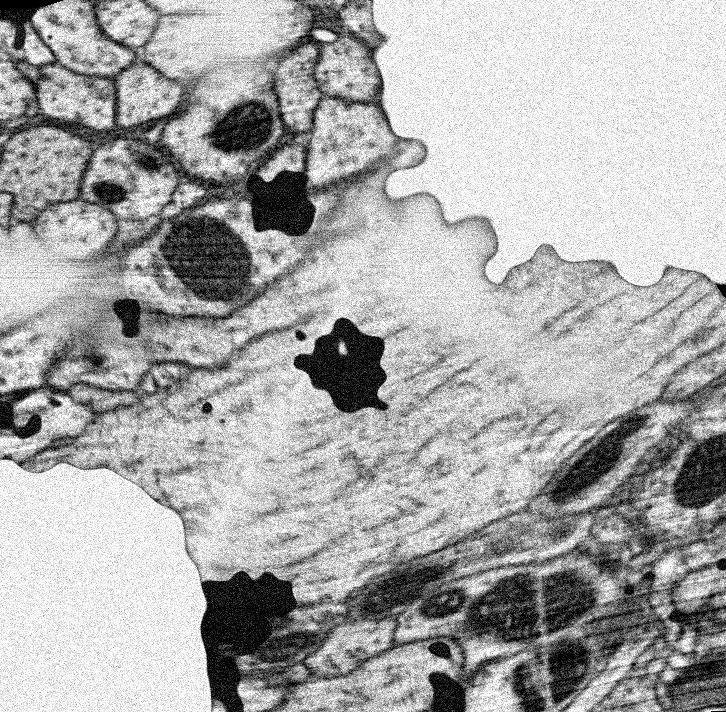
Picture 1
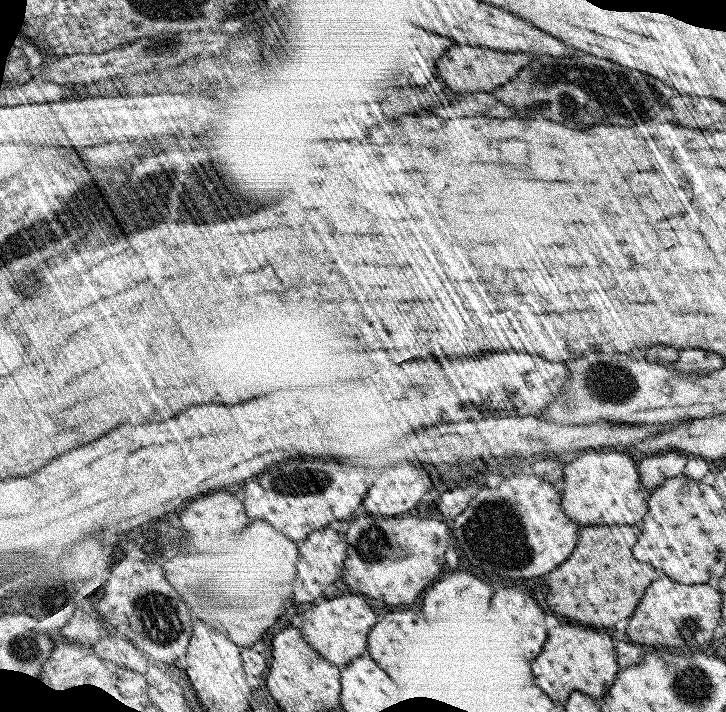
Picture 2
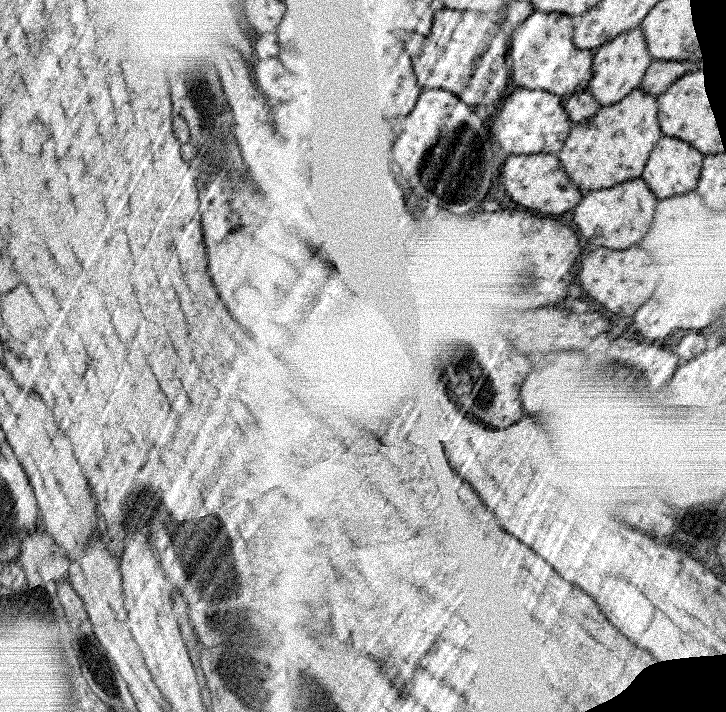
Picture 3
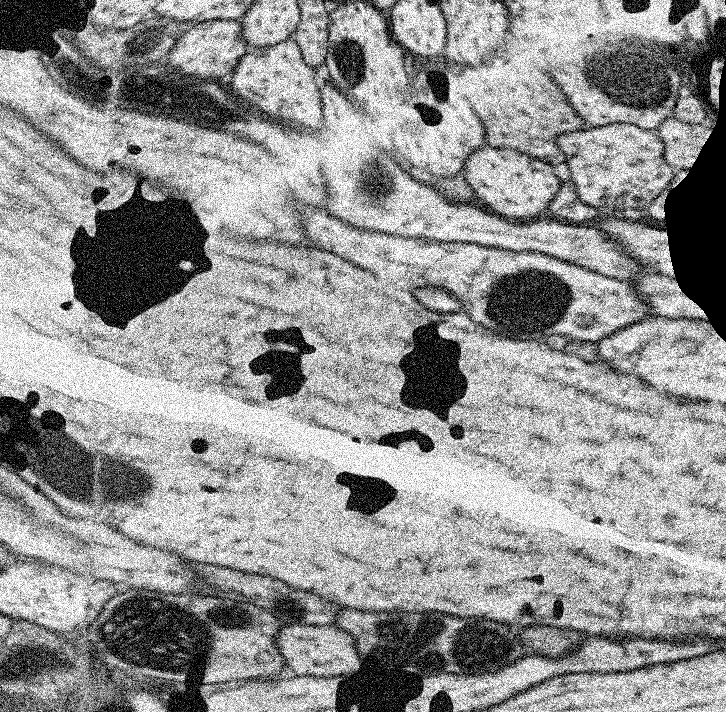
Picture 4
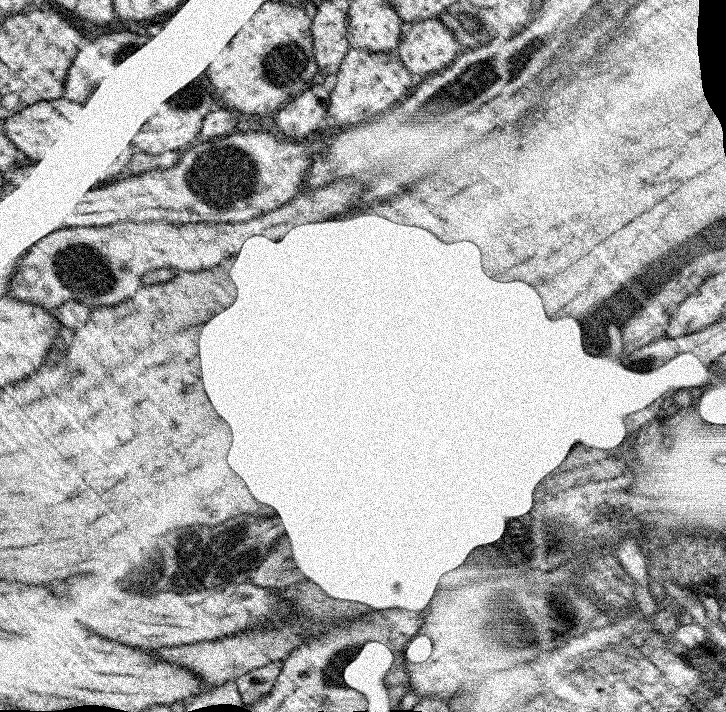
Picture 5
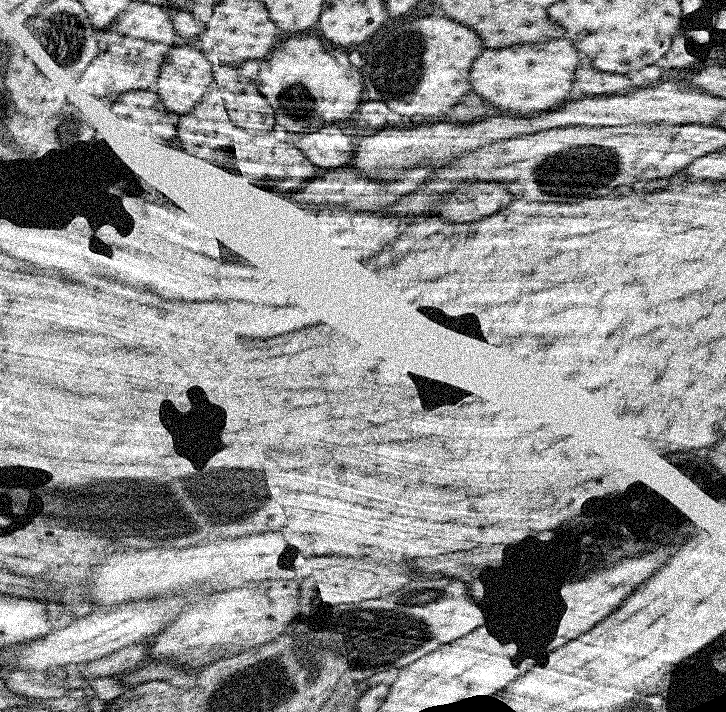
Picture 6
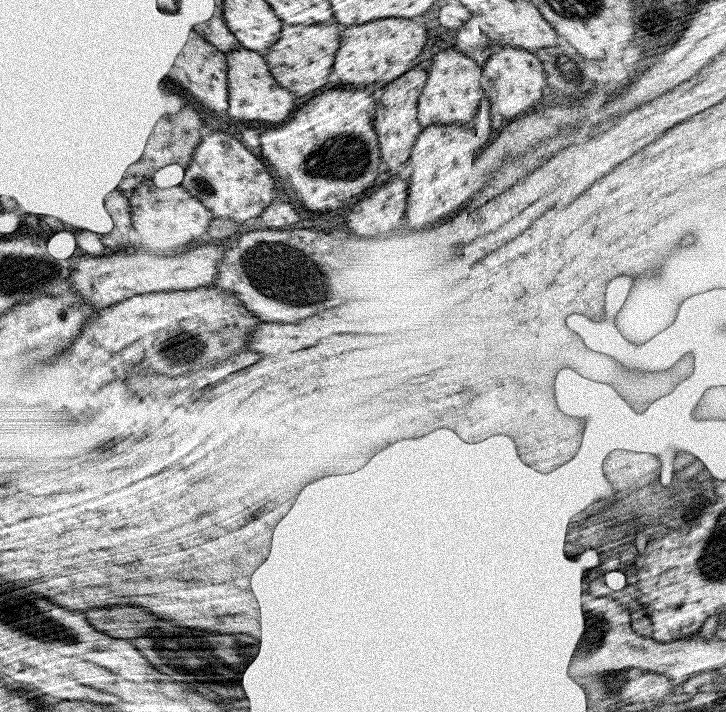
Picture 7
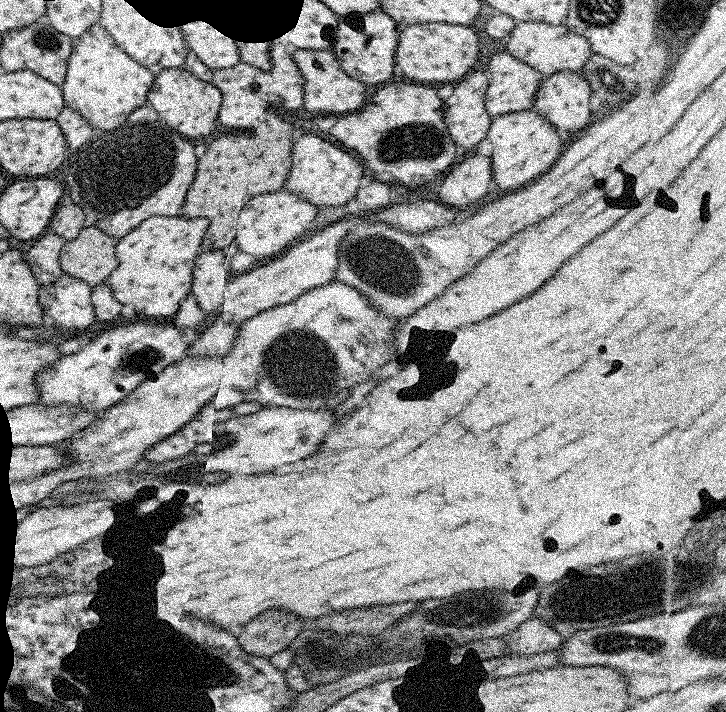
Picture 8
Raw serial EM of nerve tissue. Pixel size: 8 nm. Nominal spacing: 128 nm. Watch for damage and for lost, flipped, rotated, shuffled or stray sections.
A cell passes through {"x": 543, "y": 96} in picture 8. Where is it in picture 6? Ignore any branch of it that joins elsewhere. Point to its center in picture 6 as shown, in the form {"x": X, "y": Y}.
{"x": 140, "y": 119}

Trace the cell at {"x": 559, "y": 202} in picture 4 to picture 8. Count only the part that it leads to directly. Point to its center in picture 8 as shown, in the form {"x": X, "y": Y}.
{"x": 212, "y": 276}

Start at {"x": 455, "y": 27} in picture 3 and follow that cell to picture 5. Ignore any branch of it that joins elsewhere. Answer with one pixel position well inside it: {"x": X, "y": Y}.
{"x": 26, "y": 65}

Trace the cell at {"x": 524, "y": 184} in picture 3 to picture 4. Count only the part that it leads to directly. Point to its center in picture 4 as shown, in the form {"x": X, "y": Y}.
{"x": 419, "y": 24}

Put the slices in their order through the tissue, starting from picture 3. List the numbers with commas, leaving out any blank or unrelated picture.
3, 2, 6, 4, 5, 1, 7, 8

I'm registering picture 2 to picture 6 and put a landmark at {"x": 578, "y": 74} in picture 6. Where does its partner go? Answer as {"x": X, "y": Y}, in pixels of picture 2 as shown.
{"x": 633, "y": 489}

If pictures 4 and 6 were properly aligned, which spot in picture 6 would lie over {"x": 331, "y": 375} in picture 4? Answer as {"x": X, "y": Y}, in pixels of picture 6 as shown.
{"x": 390, "y": 395}

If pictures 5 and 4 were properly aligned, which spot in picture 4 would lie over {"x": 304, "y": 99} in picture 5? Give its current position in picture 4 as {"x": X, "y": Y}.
{"x": 334, "y": 89}

